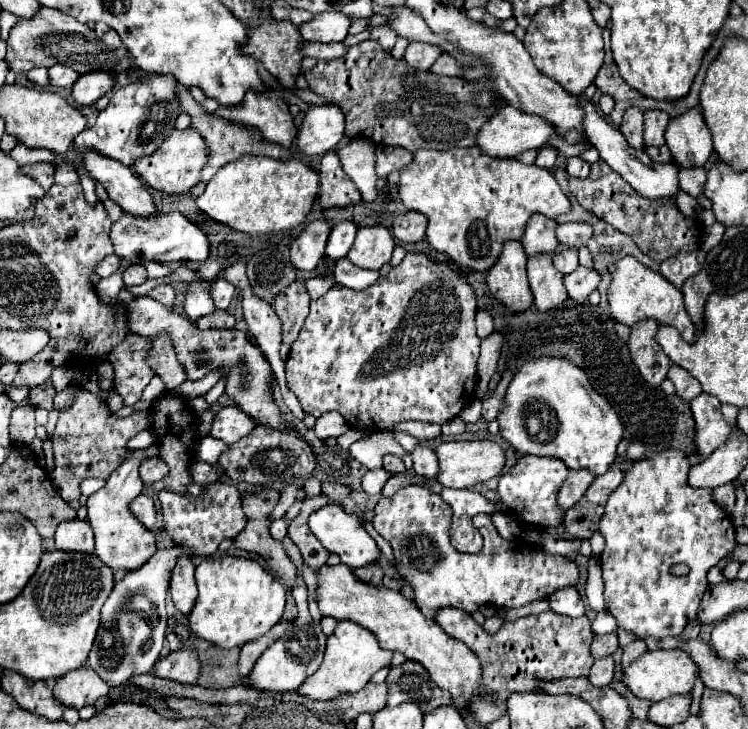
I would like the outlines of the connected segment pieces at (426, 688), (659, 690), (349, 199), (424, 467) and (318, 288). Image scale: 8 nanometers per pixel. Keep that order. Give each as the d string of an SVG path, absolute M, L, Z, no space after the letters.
M406 661L400 667L392 667L386 677L386 683L388 683L388 701L386 701L388 707L400 703L414 703L422 709L422 713L428 713L442 705L454 705L452 695L448 691L434 687L430 683L428 671L416 661Z
M660 649L660 651L646 651L640 659L636 659L626 671L624 671L624 683L630 687L630 691L648 701L660 701L672 695L690 695L696 683L698 665L682 651L678 649Z
M326 153L320 165L320 205L346 207L360 201L360 191L344 173L336 153Z
M420 445L412 451L412 461L414 461L414 471L426 479L436 479L436 473L440 469L438 461L436 461L436 453L434 449Z
M312 277L312 279L306 279L306 287L308 287L308 293L310 293L312 299L318 299L318 297L326 295L334 285L336 285L336 281L326 279L326 277Z

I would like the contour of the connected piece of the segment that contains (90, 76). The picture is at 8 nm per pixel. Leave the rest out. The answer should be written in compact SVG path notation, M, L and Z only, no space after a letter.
M94 71L78 77L72 87L72 97L78 105L94 105L104 93L114 87L114 75L104 71Z

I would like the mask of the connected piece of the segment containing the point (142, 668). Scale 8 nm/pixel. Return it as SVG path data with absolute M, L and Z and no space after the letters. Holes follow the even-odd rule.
M170 545L166 549L158 549L142 569L126 573L122 581L114 583L114 589L102 607L96 641L88 655L90 667L108 685L112 687L122 685L132 675L142 675L152 671L152 665L160 657L166 637L166 625L168 625L166 593L170 587L172 569L176 567L176 561L184 555L194 557L194 551L184 549L184 545ZM138 597L146 599L146 607L134 603Z

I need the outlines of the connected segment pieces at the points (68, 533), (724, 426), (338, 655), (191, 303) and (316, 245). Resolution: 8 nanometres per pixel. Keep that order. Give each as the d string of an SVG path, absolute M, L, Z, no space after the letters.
M64 521L56 529L56 549L76 551L76 553L94 553L94 533L88 521Z
M702 393L690 401L690 407L694 413L694 421L696 421L696 437L694 437L696 453L702 459L706 459L722 443L728 443L732 425L724 421L720 413L720 401L714 395Z
M338 621L334 633L328 637L322 665L312 677L308 677L300 685L298 693L314 701L330 701L342 693L356 693L370 681L370 677L378 669L388 667L390 661L392 661L392 651L380 649L376 637L368 629L352 621Z
M192 281L186 293L186 301L184 301L184 309L190 321L196 321L208 313L214 311L214 303L210 297L210 285L206 281Z
M316 219L306 231L290 245L290 261L294 269L312 271L324 257L324 247L330 235L330 223Z

